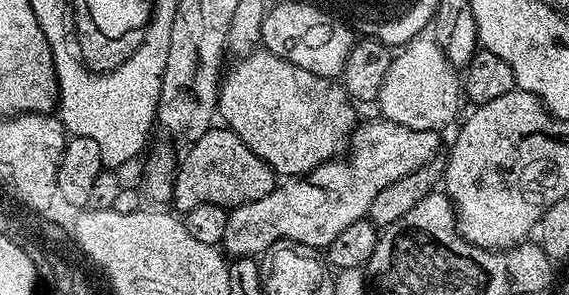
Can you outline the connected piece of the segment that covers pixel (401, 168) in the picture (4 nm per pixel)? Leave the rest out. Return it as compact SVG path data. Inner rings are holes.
M375 117L371 123L359 122L352 136L354 156L350 160L335 157L319 165L319 176L330 175L327 183L317 183L314 177L286 177L274 186L268 197L233 208L222 238L225 254L258 257L278 239L296 241L315 249L329 247L348 225L369 216L372 200L380 189L439 158L438 146L442 138L437 131L408 129L381 117Z

